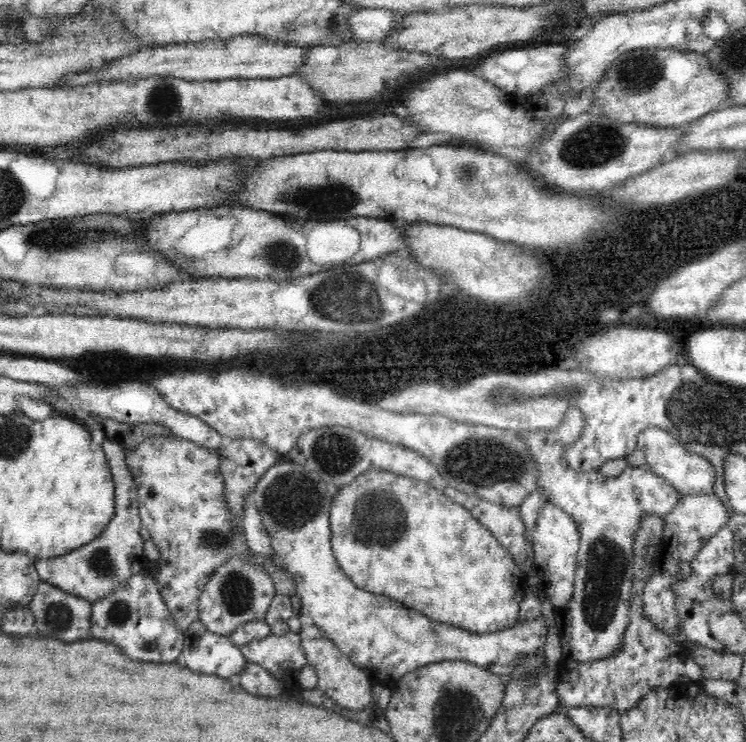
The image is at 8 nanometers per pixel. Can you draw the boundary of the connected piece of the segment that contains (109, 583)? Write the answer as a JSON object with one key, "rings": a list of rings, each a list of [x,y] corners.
{"rings":[[[104,440],[101,445],[114,479],[114,516],[90,544],[72,550],[68,554],[35,559],[39,581],[57,586],[64,592],[82,597],[90,603],[98,602],[113,593],[113,590],[122,586],[133,574],[141,573],[149,564],[144,555],[146,534],[138,510],[140,506],[138,489],[125,461],[126,450],[120,443],[110,440]]]}

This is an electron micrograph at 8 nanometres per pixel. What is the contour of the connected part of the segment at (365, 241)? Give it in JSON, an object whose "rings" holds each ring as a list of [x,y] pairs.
{"rings":[[[358,216],[350,218],[348,224],[361,234],[361,245],[354,254],[353,264],[364,264],[386,255],[386,252],[394,252],[407,246],[403,239],[404,227],[396,225],[394,221]]]}

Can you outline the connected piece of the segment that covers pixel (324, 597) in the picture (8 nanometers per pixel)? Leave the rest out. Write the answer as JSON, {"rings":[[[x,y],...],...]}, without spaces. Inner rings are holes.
{"rings":[[[286,456],[281,462],[270,466],[262,474],[251,498],[259,514],[268,522],[267,529],[272,538],[273,551],[283,561],[286,571],[294,576],[295,594],[298,594],[302,600],[300,614],[312,616],[314,624],[328,638],[333,639],[342,654],[365,671],[374,682],[397,681],[421,666],[440,661],[457,660],[468,661],[506,679],[518,659],[536,652],[546,643],[548,625],[541,616],[534,620],[518,620],[514,626],[494,633],[478,634],[451,624],[434,621],[419,613],[418,610],[403,606],[390,597],[372,594],[358,588],[342,571],[332,549],[330,509],[333,496],[326,489],[326,482],[316,471],[308,470],[305,466],[292,462]]]}

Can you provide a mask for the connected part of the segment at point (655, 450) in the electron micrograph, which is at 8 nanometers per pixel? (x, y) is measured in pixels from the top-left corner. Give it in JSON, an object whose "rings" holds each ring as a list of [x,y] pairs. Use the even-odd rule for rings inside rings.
{"rings":[[[643,431],[638,435],[637,448],[644,452],[646,464],[652,472],[667,480],[680,494],[703,495],[713,492],[716,475],[711,462],[699,454],[694,454],[668,431]]]}

